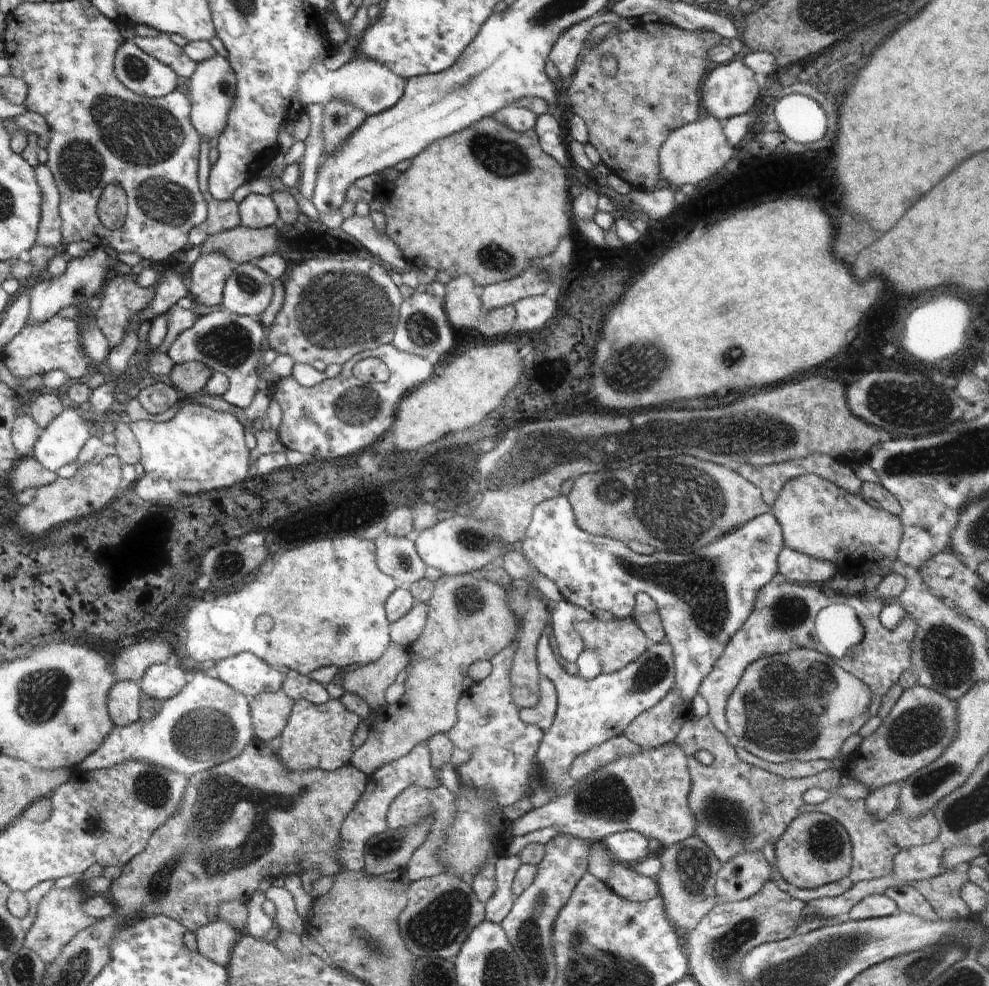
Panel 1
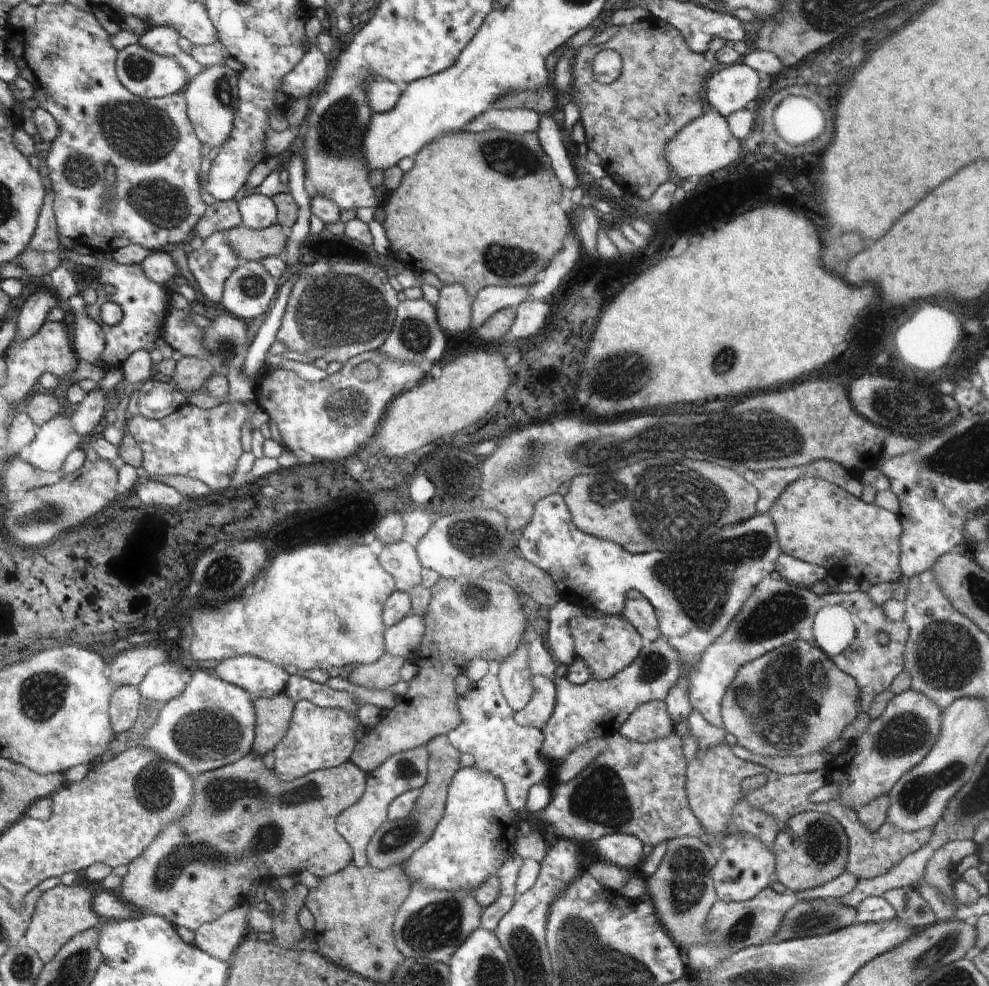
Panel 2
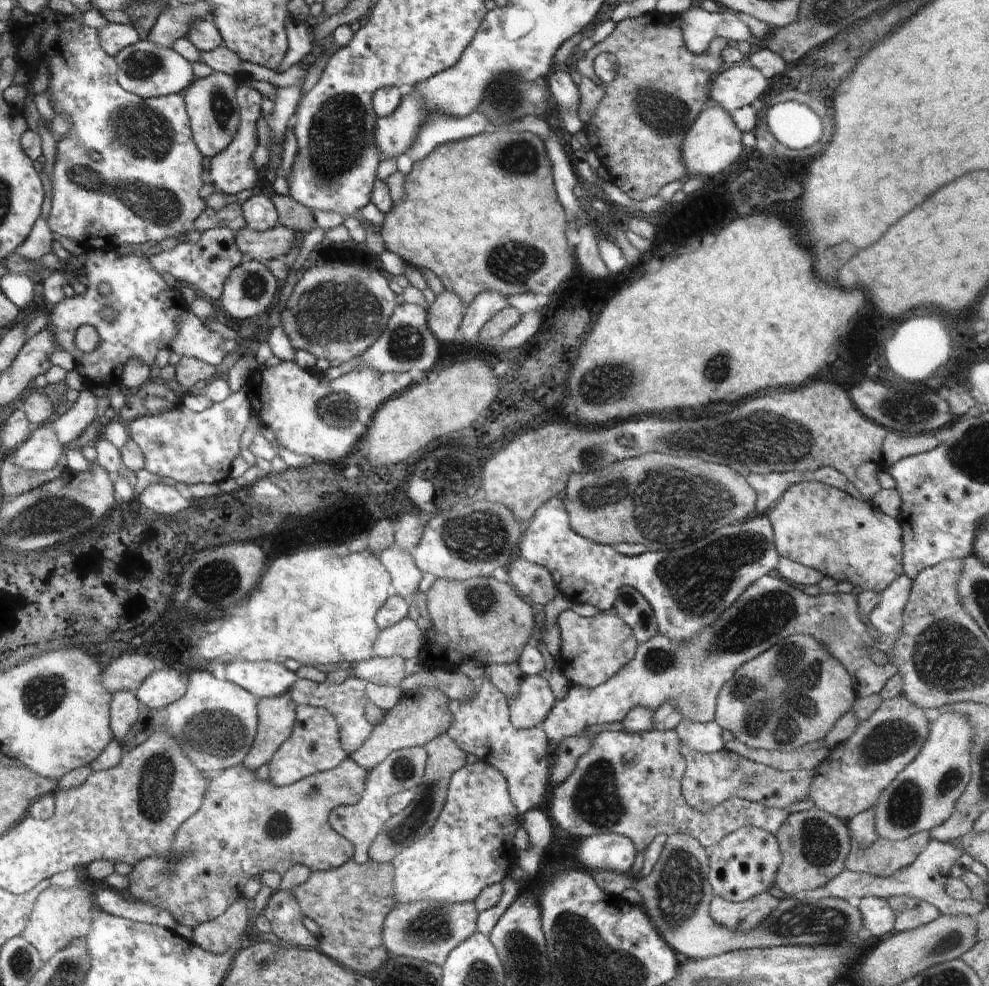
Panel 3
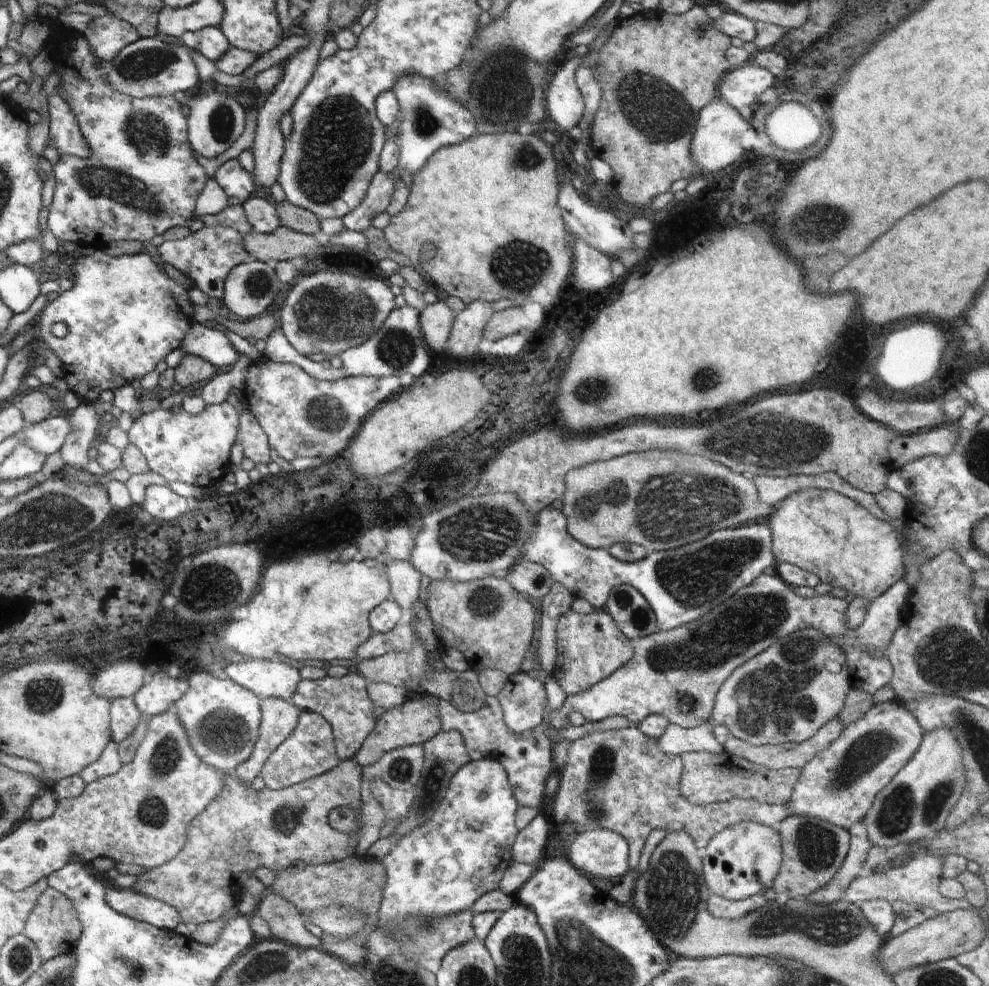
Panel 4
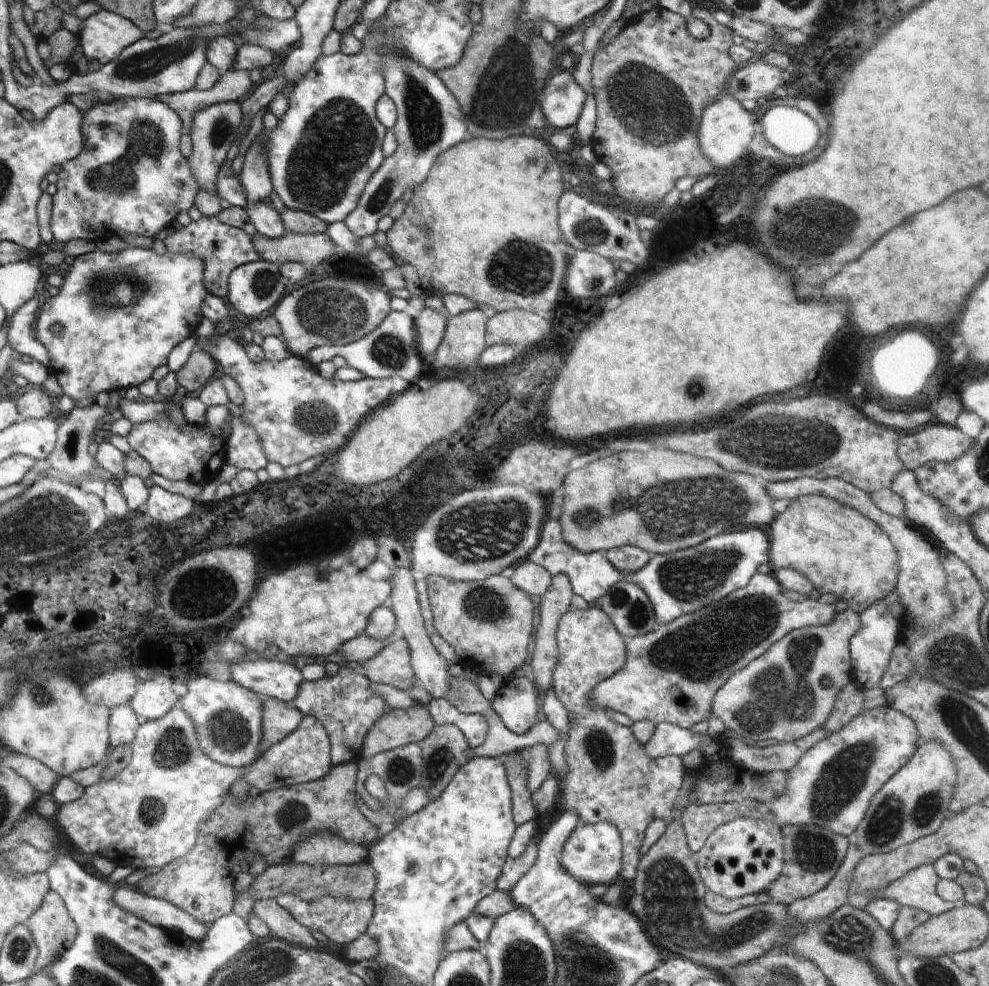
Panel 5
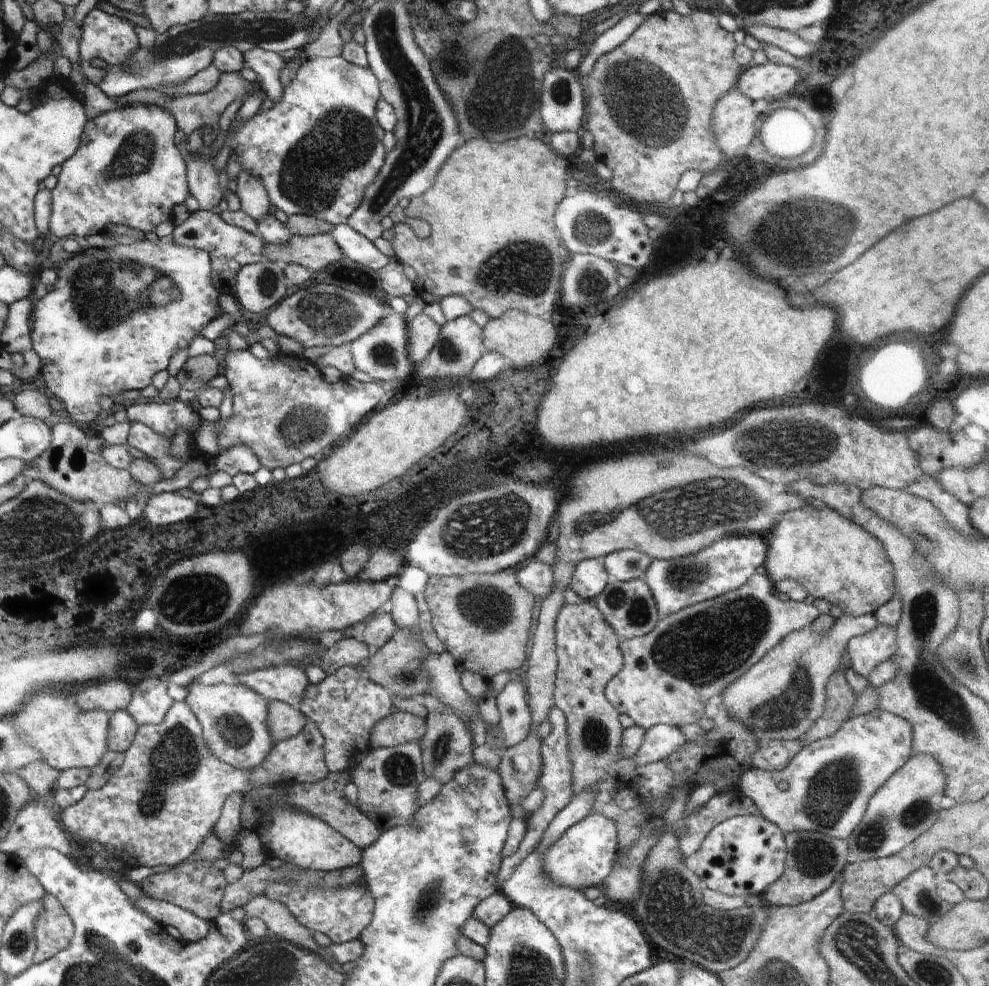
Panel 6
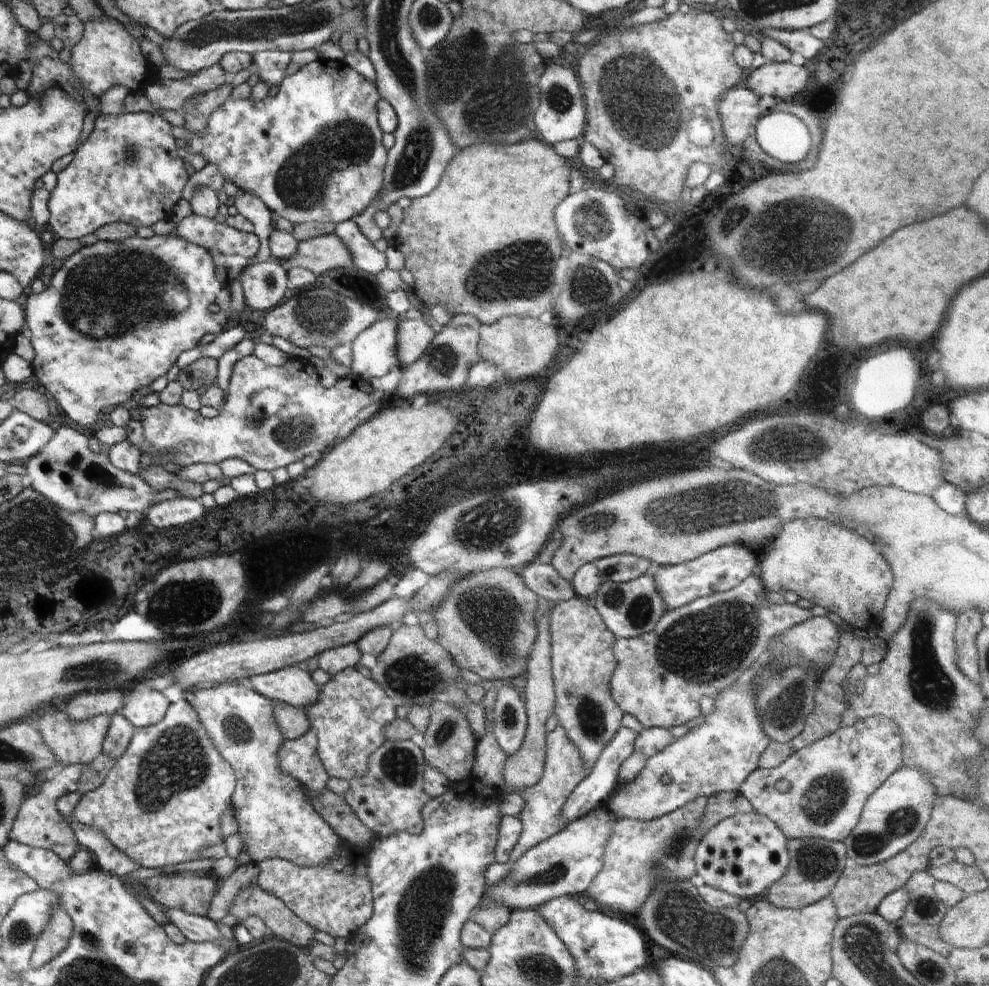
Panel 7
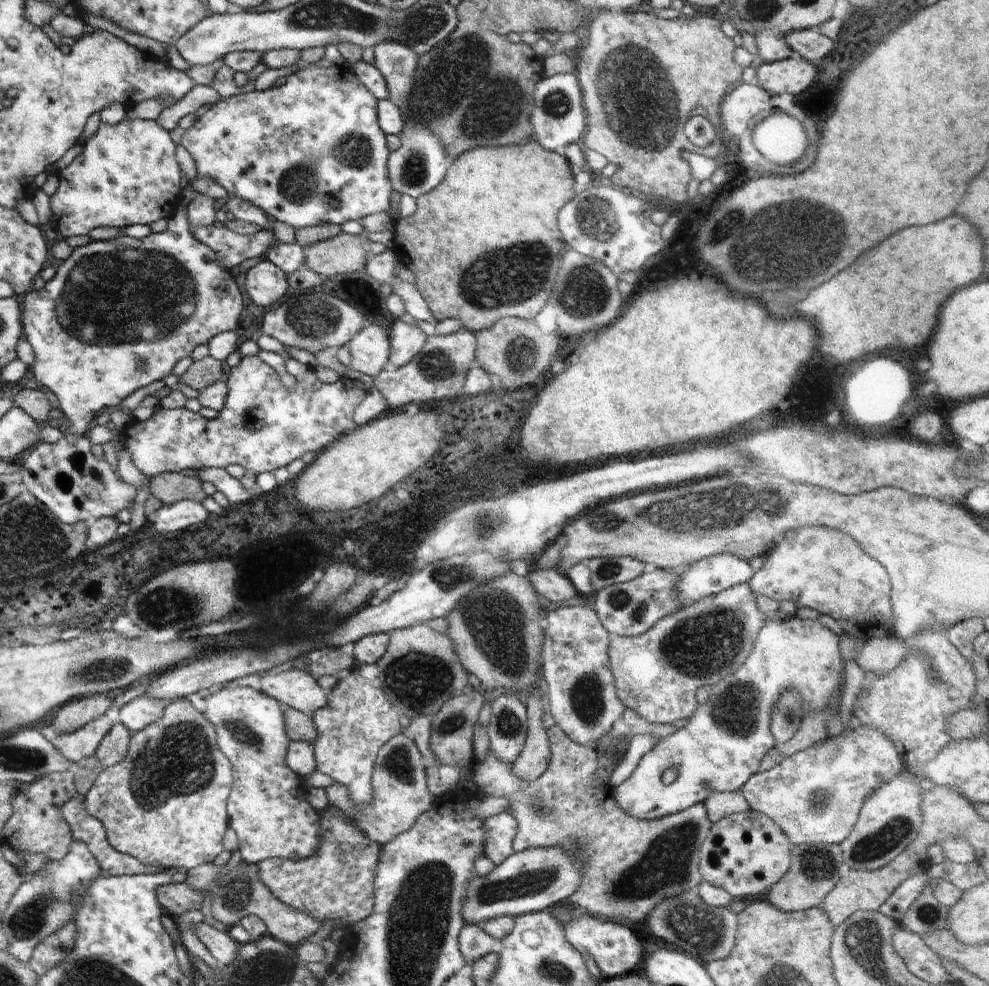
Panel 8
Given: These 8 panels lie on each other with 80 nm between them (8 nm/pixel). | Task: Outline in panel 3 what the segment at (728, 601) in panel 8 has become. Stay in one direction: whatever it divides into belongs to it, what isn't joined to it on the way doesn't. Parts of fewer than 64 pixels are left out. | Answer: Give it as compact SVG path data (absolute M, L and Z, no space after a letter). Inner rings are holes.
M902 574L900 575L890 586L887 586L881 594L875 597L876 602L876 608L871 610L871 613L868 614L866 620L864 620L861 617L861 610L859 609L859 600L858 597L852 593L833 593L833 594L826 594L826 593L820 593L819 595L812 596L812 595L806 595L801 588L798 586L790 584L787 580L782 580L782 578L777 578L776 576L769 576L764 575L763 577L760 577L756 582L753 582L748 588L736 599L736 602L730 606L730 608L727 608L716 620L713 625L710 625L709 627L704 627L701 631L699 631L696 635L694 635L691 639L683 642L678 642L675 640L672 640L671 638L668 638L667 636L660 635L659 633L656 633L650 640L647 640L646 642L643 642L642 644L638 644L637 651L635 652L635 655L632 657L632 660L630 662L627 662L614 676L611 676L606 682L603 682L601 685L598 685L597 687L580 687L580 686L569 686L568 692L561 698L556 700L554 703L554 706L552 707L552 710L548 713L548 716L543 720L542 726L544 729L544 732L546 733L546 736L549 740L549 746L550 749L556 750L556 747L558 747L561 742L568 737L582 737L581 735L585 731L587 727L591 727L592 725L609 725L610 723L615 722L622 722L624 720L624 717L628 714L628 711L632 710L634 707L646 707L649 709L656 710L661 704L664 703L670 703L669 700L673 700L672 703L676 703L677 709L681 712L681 715L684 719L688 719L691 721L701 722L701 723L707 723L712 722L716 718L716 705L717 705L717 698L720 692L720 689L722 686L724 686L724 683L731 679L734 676L734 673L736 670L738 670L739 666L742 666L746 661L752 660L753 658L756 658L759 654L762 654L764 651L767 651L773 644L776 644L779 639L786 638L787 636L796 634L796 633L805 633L806 635L812 635L816 640L821 640L823 637L823 620L828 615L836 615L837 617L843 618L849 625L849 632L838 641L833 641L832 643L828 644L828 648L835 653L834 658L839 661L839 663L848 671L848 674L852 677L853 684L855 687L855 694L858 697L866 698L875 694L878 694L882 688L884 688L884 685L887 683L887 680L892 678L896 673L899 672L897 664L893 662L886 662L886 664L878 665L875 664L872 661L872 658L870 657L870 651L871 650L880 650L880 652L883 652L884 654L891 654L893 650L895 649L895 643L900 641L901 636L901 628L903 625L903 610L906 606L906 603L909 599L909 593L910 593L910 586L911 581L909 578ZM868 628L876 628L880 634L882 634L882 640L874 640L872 636L870 636L870 632L868 632Z

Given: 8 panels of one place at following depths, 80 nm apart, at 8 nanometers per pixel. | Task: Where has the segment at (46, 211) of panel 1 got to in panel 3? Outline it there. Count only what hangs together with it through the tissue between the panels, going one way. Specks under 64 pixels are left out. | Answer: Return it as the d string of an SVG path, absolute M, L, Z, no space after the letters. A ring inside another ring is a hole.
M38 217L38 222L34 223L30 234L26 240L15 250L20 256L28 260L35 261L42 258L45 254L52 252L54 235L50 230L47 218Z

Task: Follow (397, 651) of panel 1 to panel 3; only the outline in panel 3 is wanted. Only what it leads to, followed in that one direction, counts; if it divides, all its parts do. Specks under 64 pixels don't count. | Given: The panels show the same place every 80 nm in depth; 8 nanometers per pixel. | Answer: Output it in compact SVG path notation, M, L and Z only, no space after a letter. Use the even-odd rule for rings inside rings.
M374 656L367 661L357 662L351 675L378 686L399 687L402 679L407 676L404 661L401 656Z

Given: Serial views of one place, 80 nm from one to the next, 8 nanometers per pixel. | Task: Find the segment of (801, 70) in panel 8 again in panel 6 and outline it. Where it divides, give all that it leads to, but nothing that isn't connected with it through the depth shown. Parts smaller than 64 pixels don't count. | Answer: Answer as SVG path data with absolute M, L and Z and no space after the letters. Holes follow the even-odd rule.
M767 61L740 73L734 89L752 102L759 98L772 101L786 98L786 94L798 84L798 80L800 80L798 69Z

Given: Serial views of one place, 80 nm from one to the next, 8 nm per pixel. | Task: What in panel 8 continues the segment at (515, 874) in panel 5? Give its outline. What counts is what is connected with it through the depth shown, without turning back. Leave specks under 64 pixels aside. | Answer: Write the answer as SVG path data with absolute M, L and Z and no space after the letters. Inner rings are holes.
M554 725L547 730L547 737L549 740L549 747L551 750L551 757L548 763L548 768L546 772L539 776L536 780L527 781L517 777L512 771L511 766L507 765L505 762L502 762L492 749L488 749L486 756L481 760L473 764L471 770L471 778L475 784L477 790L484 795L493 795L497 797L504 797L509 800L509 810L513 814L513 817L517 820L518 832L513 840L513 852L517 853L529 848L538 848L538 847L549 847L549 846L559 846L566 849L580 849L585 852L587 856L587 867L583 872L583 879L581 880L578 890L573 894L572 897L569 897L564 904L575 904L576 906L582 906L586 908L587 912L591 915L596 915L601 919L613 920L618 923L627 924L630 926L630 922L642 922L645 920L646 915L653 910L655 904L658 904L662 899L666 897L676 896L681 892L690 890L694 885L699 884L702 879L699 873L698 861L699 861L699 852L704 842L704 839L708 836L709 830L713 825L708 818L707 808L705 803L698 803L684 809L683 811L665 816L661 819L652 819L644 820L637 819L633 816L630 816L627 812L624 812L619 804L616 804L616 801L613 797L613 788L614 785L602 785L595 781L595 772L598 764L597 752L590 747L585 747L584 745L578 744L575 740L572 740L569 736L566 736L566 733L558 726Z

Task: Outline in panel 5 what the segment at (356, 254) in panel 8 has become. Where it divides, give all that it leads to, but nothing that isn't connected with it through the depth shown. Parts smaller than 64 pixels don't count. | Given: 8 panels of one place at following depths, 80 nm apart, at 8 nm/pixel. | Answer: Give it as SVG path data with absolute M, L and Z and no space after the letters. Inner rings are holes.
M286 229L276 240L261 235L257 235L253 240L254 250L258 252L260 259L278 266L294 262L309 270L322 262L328 262L334 254L334 242L328 234L301 234Z

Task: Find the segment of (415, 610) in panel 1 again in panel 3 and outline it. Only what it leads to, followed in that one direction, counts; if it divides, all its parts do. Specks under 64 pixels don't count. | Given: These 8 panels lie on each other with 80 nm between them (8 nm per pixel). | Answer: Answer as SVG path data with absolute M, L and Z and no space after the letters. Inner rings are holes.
M406 616L395 625L381 629L375 642L375 656L418 658L424 643L424 636L414 619Z

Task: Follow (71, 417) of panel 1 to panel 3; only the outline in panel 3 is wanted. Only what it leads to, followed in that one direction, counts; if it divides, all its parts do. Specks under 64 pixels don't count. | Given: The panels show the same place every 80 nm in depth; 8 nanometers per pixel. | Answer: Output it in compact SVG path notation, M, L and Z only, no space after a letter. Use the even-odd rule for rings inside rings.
M52 422L33 427L31 435L15 451L7 456L13 463L31 471L49 471L66 452L57 437Z

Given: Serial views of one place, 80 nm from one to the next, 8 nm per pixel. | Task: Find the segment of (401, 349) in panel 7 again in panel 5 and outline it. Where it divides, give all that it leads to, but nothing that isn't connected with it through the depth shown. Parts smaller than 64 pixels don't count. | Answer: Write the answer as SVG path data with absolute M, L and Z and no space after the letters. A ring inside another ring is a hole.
M425 308L415 319L417 350L423 360L429 360L436 354L436 348L440 346L446 331L447 318Z

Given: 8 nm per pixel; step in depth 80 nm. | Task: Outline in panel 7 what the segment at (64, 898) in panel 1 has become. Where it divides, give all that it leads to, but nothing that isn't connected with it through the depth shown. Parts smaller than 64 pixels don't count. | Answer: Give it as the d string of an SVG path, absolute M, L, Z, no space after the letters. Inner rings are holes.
M61 906L54 908L52 920L35 943L30 968L42 967L43 964L50 963L55 956L62 954L68 946L72 933L73 922L68 913Z

